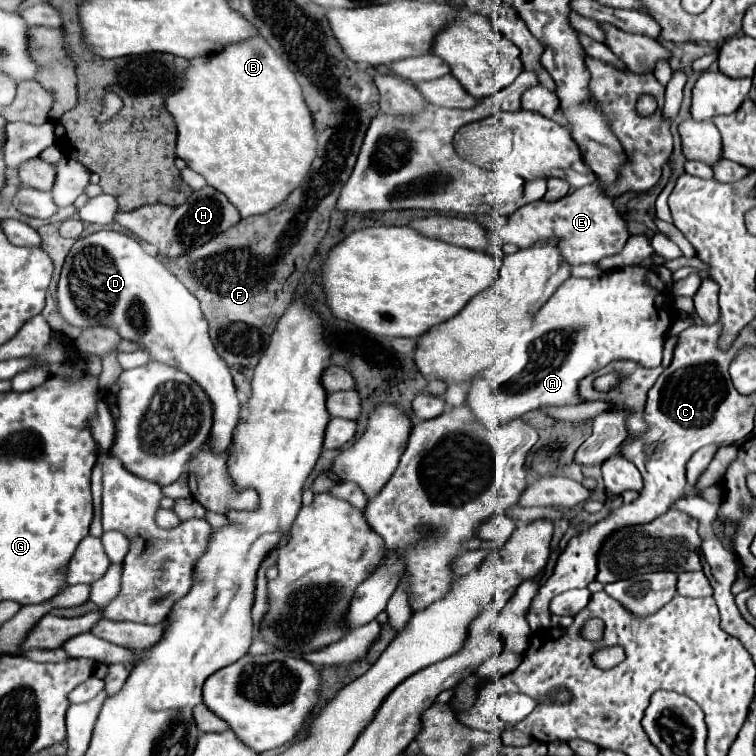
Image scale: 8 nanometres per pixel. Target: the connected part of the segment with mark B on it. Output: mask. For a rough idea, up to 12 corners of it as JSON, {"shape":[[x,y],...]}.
{"shape":[[260,36],[190,60],[176,156],[242,218],[316,156],[300,84]]}

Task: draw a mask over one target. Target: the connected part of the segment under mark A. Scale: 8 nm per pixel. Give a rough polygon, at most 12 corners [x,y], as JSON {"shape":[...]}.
{"shape":[[644,268],[566,280],[472,380],[486,426],[580,404],[614,360],[660,366]]}

